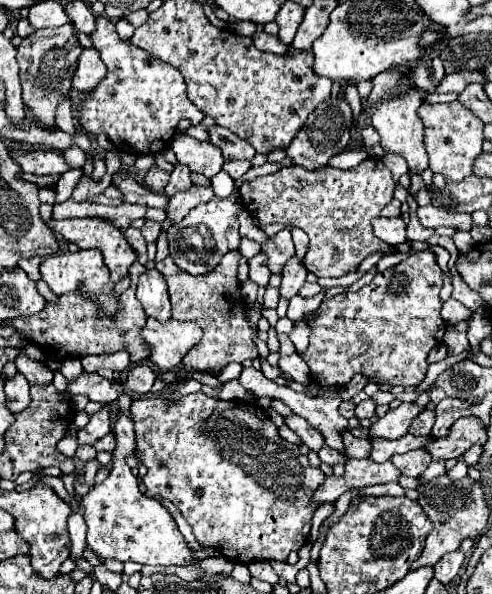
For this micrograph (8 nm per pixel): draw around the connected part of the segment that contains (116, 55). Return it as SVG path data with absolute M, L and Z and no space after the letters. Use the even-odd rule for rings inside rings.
M97 18L97 30L91 34L91 40L93 40L93 46L101 52L101 60L107 66L107 74L93 88L93 92L89 92L89 96L83 100L83 104L77 112L77 122L79 122L81 130L85 130L91 136L107 134L109 140L113 142L113 146L127 154L155 154L155 152L169 148L169 142L173 140L179 120L189 118L193 126L201 124L205 114L195 104L189 102L189 98L185 94L185 82L183 82L181 72L177 72L167 62L153 58L149 52L145 52L137 46L131 46L129 40L121 40L115 30L115 24L107 18Z

